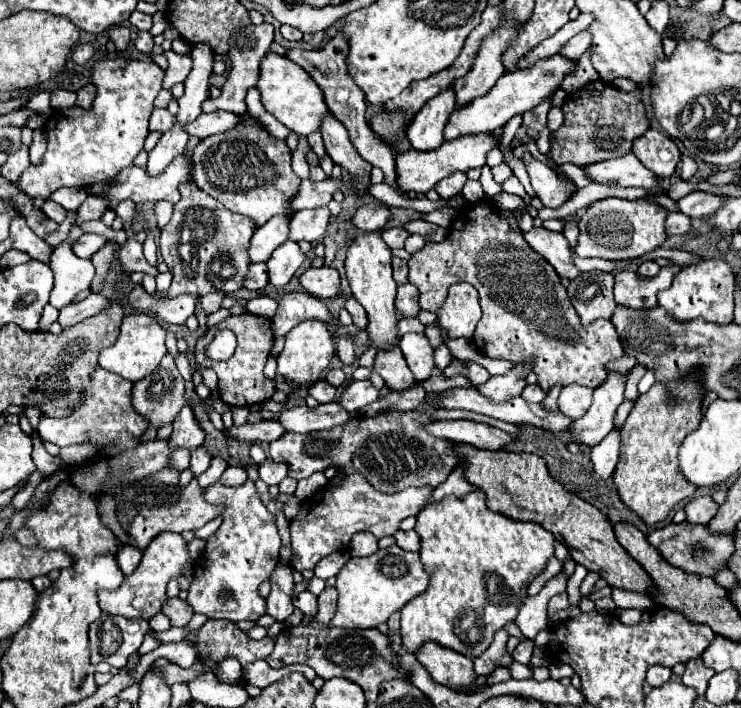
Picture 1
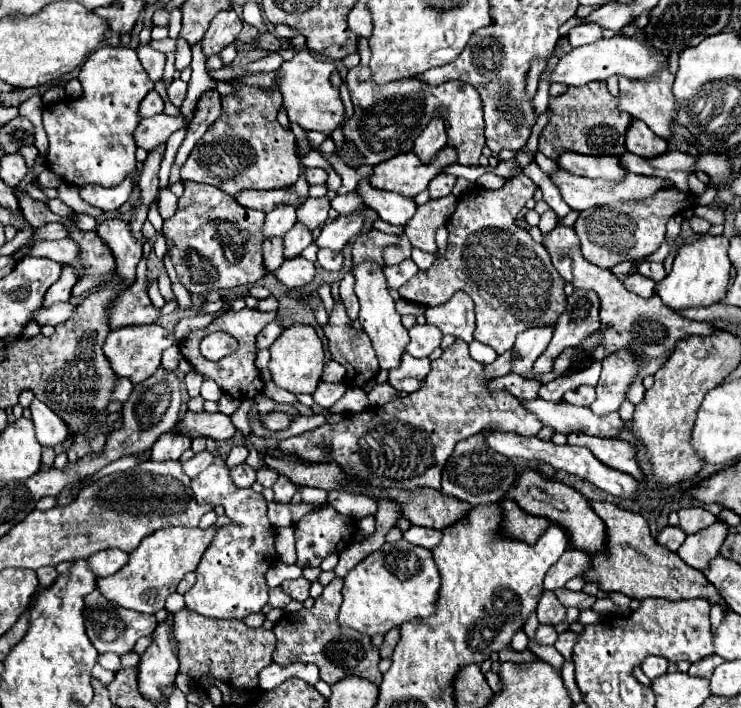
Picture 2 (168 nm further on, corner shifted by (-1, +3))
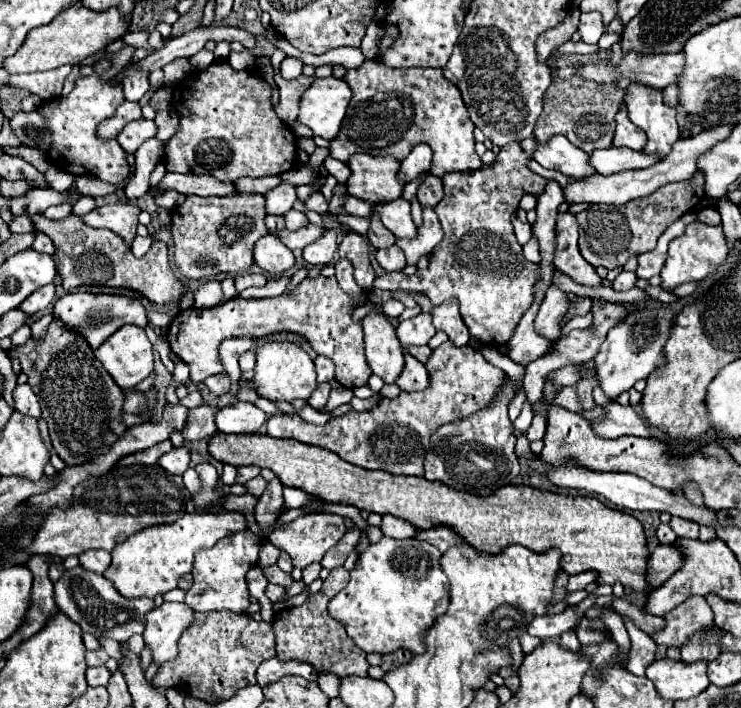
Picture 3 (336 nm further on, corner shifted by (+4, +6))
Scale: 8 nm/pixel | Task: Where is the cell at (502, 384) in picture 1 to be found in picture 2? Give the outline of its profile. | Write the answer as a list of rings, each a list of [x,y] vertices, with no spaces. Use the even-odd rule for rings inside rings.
[[[552,327],[546,329],[528,329],[518,335],[514,343],[514,359],[512,359],[512,373],[526,375],[532,371],[536,359],[546,351],[548,343],[552,339]]]

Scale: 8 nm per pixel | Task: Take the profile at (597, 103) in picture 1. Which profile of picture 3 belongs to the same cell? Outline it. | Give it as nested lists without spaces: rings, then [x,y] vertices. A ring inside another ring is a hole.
[[[553,52],[555,60],[547,60],[551,68],[551,86],[543,96],[543,112],[537,120],[533,136],[539,142],[547,142],[555,134],[563,134],[569,142],[579,146],[583,152],[593,152],[599,148],[609,148],[615,132],[615,114],[621,108],[625,88],[617,88],[617,84],[595,84],[593,80],[579,80],[575,74],[575,65],[597,62],[597,53],[559,56]]]

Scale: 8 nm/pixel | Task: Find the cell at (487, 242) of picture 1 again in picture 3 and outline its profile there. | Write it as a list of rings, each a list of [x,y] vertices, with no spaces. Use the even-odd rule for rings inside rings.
[[[511,142],[501,148],[493,166],[471,172],[447,172],[443,176],[445,196],[435,206],[445,238],[431,252],[427,270],[417,270],[409,278],[401,272],[381,272],[373,288],[421,292],[435,306],[455,298],[459,300],[461,318],[473,336],[489,346],[509,342],[523,312],[533,302],[533,284],[537,278],[537,264],[523,258],[511,224],[511,216],[523,194],[539,196],[547,184],[545,178],[529,170],[529,160],[531,156],[521,144]]]

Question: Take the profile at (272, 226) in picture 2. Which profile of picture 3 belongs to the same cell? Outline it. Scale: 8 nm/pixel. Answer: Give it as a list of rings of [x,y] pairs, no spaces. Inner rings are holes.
[[[281,182],[279,186],[275,186],[273,190],[269,190],[265,194],[267,198],[267,212],[269,214],[285,214],[287,210],[293,208],[295,202],[295,186],[289,182]]]

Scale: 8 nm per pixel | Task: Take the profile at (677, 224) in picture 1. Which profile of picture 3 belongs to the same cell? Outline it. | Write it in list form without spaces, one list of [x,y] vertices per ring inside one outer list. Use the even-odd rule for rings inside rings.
[[[713,206],[701,208],[701,210],[699,210],[699,220],[705,222],[705,224],[709,224],[709,226],[717,226],[717,224],[721,224],[721,220],[719,220],[719,212],[717,212]]]

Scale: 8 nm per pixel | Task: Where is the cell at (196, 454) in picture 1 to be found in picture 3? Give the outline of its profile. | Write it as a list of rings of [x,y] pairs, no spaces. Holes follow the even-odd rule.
[[[209,402],[199,404],[197,408],[191,408],[191,420],[187,420],[187,428],[183,428],[183,438],[185,440],[203,440],[209,438],[217,428],[215,428],[215,412]]]

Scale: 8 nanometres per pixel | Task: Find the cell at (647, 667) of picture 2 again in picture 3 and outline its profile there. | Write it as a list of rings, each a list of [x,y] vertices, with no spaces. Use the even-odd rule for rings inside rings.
[[[623,616],[623,622],[625,622],[625,628],[629,632],[629,638],[631,638],[631,652],[629,652],[629,662],[627,662],[627,670],[635,676],[645,676],[645,670],[647,666],[655,660],[655,642],[643,632],[639,630],[631,618]]]

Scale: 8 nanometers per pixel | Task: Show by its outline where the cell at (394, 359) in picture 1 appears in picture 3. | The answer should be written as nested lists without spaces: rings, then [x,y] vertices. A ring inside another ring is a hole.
[[[405,354],[405,368],[395,384],[405,392],[425,390],[429,386],[429,372],[417,358],[413,358],[411,354]]]

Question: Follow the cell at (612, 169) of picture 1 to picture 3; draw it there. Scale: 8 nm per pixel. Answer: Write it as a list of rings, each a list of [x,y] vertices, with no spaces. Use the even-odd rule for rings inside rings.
[[[553,136],[547,140],[547,144],[537,142],[533,158],[543,168],[553,168],[567,176],[585,178],[595,174],[595,170],[589,166],[589,156],[581,148],[573,146],[565,136]]]

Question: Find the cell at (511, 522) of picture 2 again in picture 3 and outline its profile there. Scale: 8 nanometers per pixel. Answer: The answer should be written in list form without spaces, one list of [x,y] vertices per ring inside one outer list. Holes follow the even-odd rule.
[[[215,432],[207,444],[207,450],[215,460],[235,468],[245,464],[269,468],[283,486],[301,488],[325,502],[351,504],[359,510],[377,514],[395,514],[421,530],[449,526],[473,548],[487,554],[499,554],[511,544],[521,544],[533,552],[559,548],[567,574],[595,570],[599,574],[597,584],[621,582],[635,592],[647,592],[647,544],[641,522],[631,514],[611,510],[589,496],[573,498],[541,492],[531,486],[509,484],[483,498],[447,488],[443,482],[363,470],[319,446],[301,444],[291,438],[271,438],[267,434],[227,436]]]

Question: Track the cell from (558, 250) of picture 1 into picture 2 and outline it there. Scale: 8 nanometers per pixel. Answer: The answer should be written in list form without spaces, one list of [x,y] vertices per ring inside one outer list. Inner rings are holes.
[[[556,225],[550,233],[542,235],[542,243],[544,243],[546,251],[550,253],[552,263],[556,267],[556,271],[562,275],[562,279],[566,279],[568,283],[572,283],[578,289],[594,289],[600,297],[600,323],[602,323],[602,331],[604,331],[604,343],[592,353],[592,357],[600,361],[600,357],[608,357],[622,349],[628,349],[634,355],[638,355],[636,359],[638,359],[640,371],[638,371],[636,379],[632,381],[630,389],[626,391],[626,399],[630,403],[636,405],[642,401],[642,397],[644,397],[642,379],[646,375],[654,375],[666,363],[666,359],[672,355],[672,351],[680,339],[686,339],[690,335],[712,335],[716,331],[716,327],[710,323],[690,321],[690,319],[682,317],[674,309],[666,307],[658,295],[654,295],[650,299],[642,299],[642,297],[630,293],[610,269],[602,269],[602,267],[588,263],[580,255],[580,241],[574,233],[574,227]]]

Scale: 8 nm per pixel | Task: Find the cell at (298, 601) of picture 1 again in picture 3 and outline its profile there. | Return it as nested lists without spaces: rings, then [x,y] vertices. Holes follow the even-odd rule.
[[[277,564],[273,566],[263,566],[263,574],[271,584],[279,584],[279,586],[291,586],[293,580],[289,574],[285,574]]]

